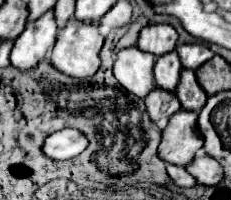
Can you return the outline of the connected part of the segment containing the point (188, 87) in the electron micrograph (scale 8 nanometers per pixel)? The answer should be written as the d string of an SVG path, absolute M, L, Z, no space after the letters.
M185 69L181 71L181 79L179 79L175 95L179 97L181 109L185 109L185 111L199 111L207 101L205 91L197 83L195 71L185 71Z

